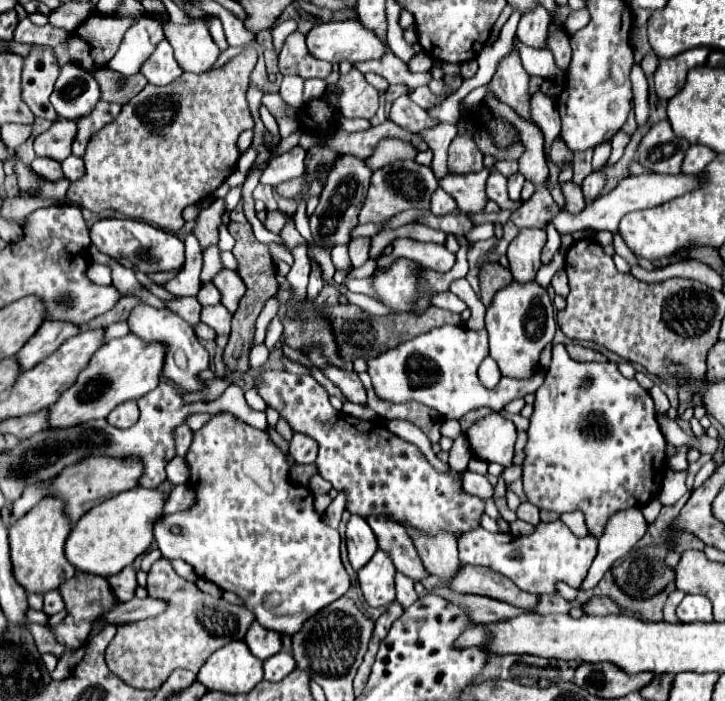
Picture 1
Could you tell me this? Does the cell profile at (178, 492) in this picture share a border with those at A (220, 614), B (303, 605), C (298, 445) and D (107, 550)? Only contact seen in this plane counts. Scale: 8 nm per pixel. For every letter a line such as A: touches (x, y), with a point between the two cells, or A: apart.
A: apart
B: touches (189, 506)
C: apart
D: touches (163, 504)

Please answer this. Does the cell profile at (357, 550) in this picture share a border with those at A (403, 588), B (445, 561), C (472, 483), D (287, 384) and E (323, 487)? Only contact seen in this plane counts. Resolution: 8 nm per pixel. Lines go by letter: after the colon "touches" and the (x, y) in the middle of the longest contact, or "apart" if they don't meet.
A: apart
B: apart
C: apart
D: touches (358, 515)
E: apart

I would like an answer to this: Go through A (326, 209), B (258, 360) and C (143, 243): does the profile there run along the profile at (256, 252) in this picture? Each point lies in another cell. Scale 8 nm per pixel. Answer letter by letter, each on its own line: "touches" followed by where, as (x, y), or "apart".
A: apart
B: touches (248, 358)
C: apart

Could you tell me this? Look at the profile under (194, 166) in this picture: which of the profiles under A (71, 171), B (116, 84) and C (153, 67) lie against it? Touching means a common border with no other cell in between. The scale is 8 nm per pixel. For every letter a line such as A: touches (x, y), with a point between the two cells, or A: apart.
A: touches (84, 171)
B: touches (134, 95)
C: touches (165, 84)

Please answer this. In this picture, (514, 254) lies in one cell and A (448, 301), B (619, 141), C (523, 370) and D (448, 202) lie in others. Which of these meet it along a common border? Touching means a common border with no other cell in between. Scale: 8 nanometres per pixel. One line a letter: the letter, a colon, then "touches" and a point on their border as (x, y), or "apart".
A: apart
B: apart
C: touches (523, 282)
D: apart

